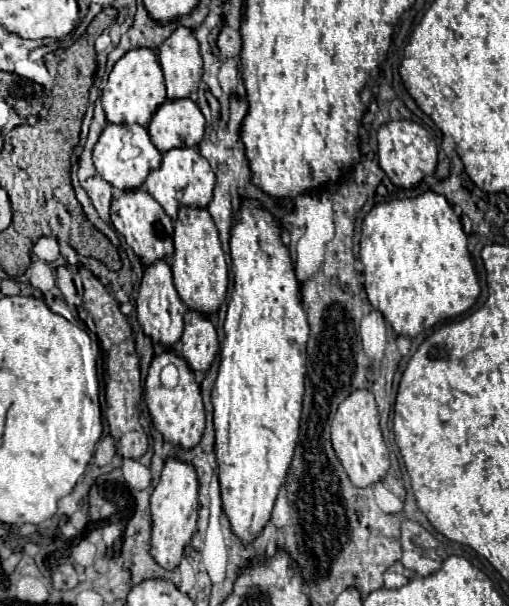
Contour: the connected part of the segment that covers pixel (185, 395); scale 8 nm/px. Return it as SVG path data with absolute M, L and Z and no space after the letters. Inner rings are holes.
M171 350L163 352L161 356L155 356L155 360L149 368L149 376L145 380L145 402L147 402L153 426L163 434L163 438L169 444L181 446L181 448L195 448L201 442L201 436L203 436L203 430L205 430L203 400L201 400L199 386L195 382L195 374L181 356L173 354ZM167 364L175 364L177 370L179 370L179 384L175 388L163 388L161 382L159 382L159 372Z

